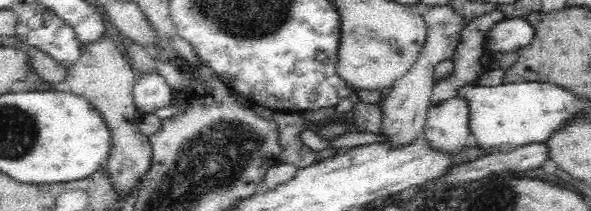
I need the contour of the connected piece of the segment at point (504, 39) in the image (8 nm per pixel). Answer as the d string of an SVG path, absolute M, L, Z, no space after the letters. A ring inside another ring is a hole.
M513 17L501 21L490 30L487 54L506 52L512 57L518 50L516 47L524 47L532 39L534 39L534 27L524 17Z

